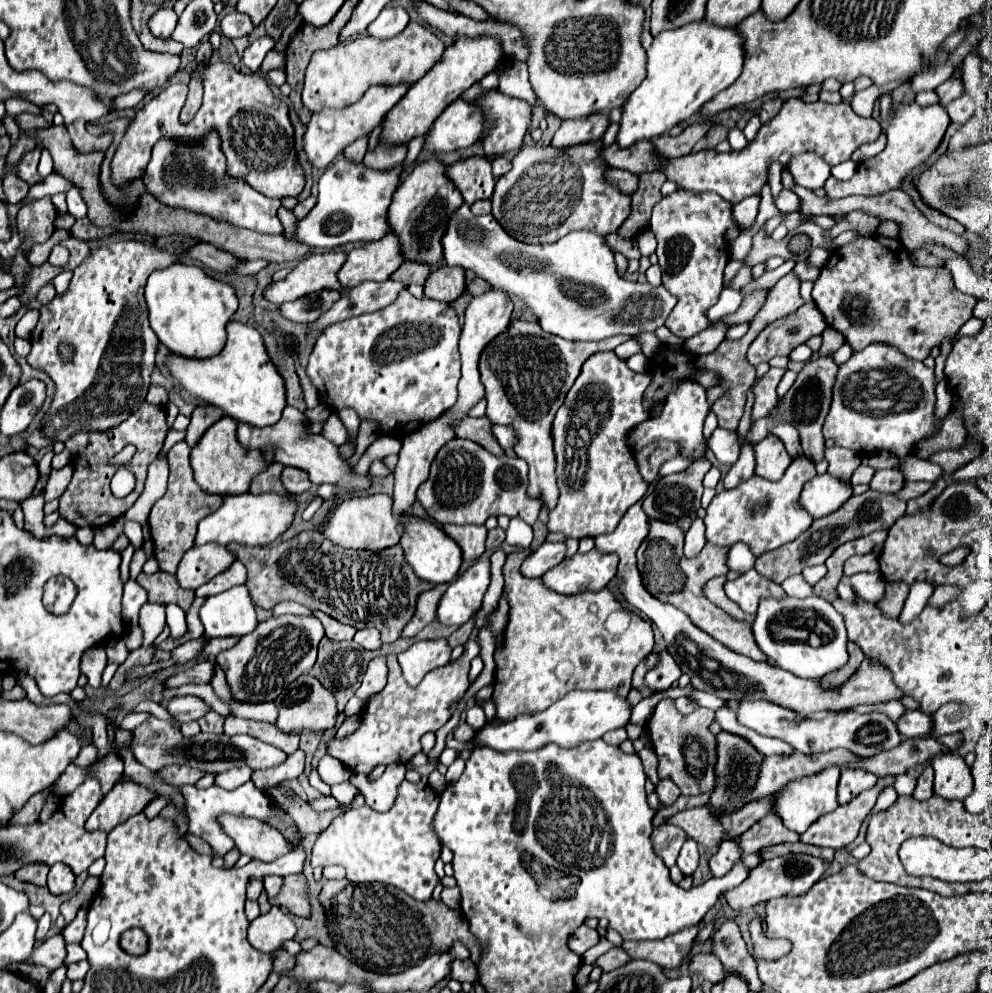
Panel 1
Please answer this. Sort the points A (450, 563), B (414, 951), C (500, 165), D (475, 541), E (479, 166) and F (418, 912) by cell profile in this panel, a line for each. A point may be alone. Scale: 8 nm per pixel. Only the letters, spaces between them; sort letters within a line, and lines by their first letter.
A
B F
C
D
E

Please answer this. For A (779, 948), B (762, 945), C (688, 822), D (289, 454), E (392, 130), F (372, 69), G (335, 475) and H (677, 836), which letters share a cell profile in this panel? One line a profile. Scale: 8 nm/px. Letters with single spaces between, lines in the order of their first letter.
A B
C
D G
E
F
H

